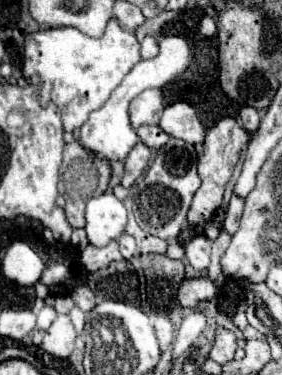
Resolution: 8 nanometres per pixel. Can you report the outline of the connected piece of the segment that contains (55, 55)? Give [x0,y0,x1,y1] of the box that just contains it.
[22,18,140,132]

